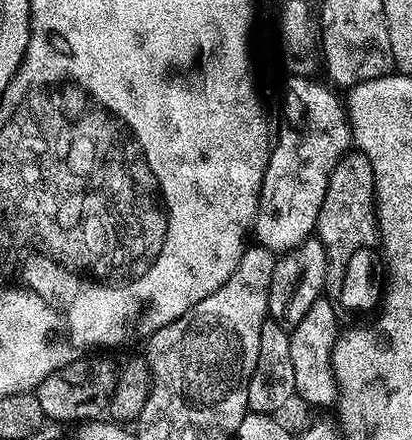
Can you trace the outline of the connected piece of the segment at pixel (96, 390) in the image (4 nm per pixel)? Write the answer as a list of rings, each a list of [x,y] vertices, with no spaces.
[[[84,355],[78,361],[69,361],[66,365],[61,365],[38,385],[36,392],[43,418],[85,423],[101,418],[109,410],[110,400],[118,382],[116,365],[102,357],[90,356]]]

